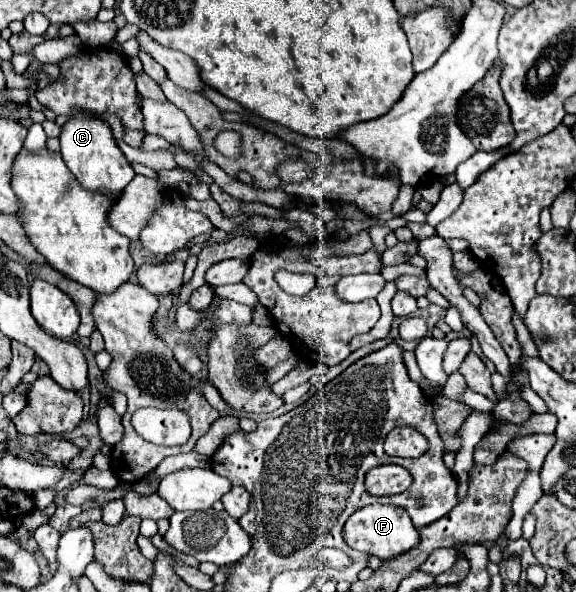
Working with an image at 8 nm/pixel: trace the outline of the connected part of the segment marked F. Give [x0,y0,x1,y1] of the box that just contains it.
[342,504,420,560]

